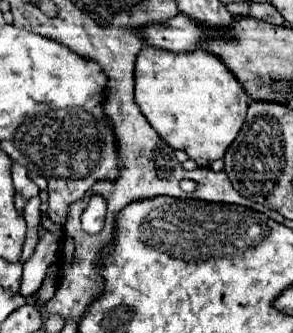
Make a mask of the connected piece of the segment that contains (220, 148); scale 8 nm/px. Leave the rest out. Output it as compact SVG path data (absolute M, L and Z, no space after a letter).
M145 45L135 61L135 103L167 145L187 151L187 155L195 159L199 167L209 167L213 161L225 155L227 147L237 137L241 125L245 123L251 97L245 93L237 77L229 73L229 67L209 51L197 49L187 53L173 53L167 49L153 49L151 45Z

